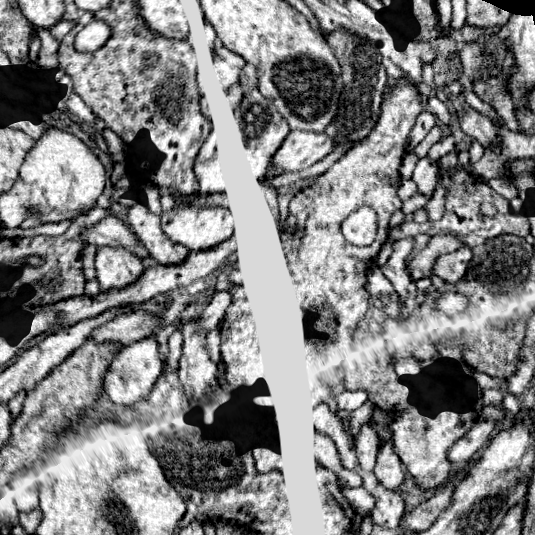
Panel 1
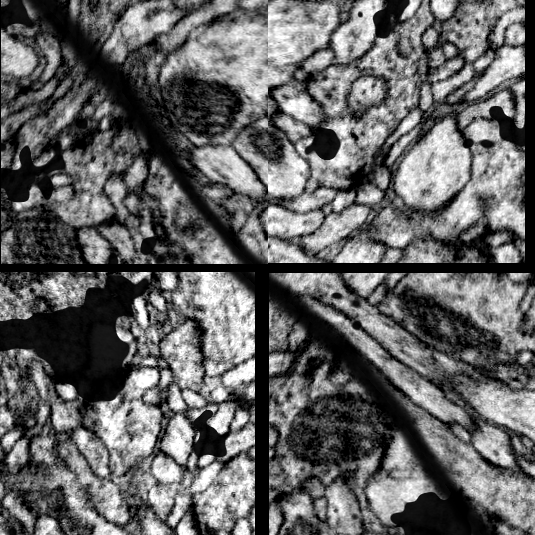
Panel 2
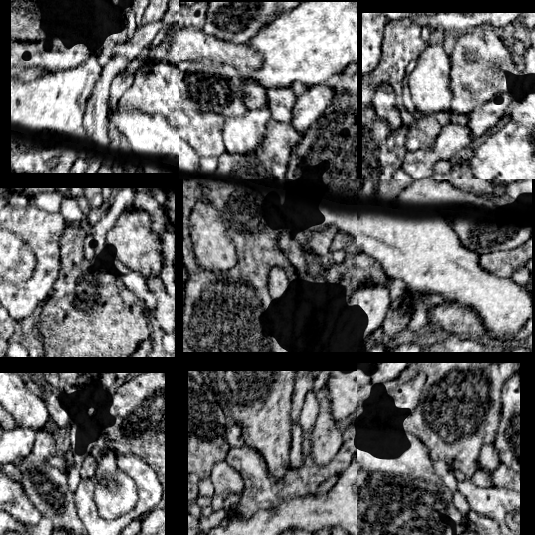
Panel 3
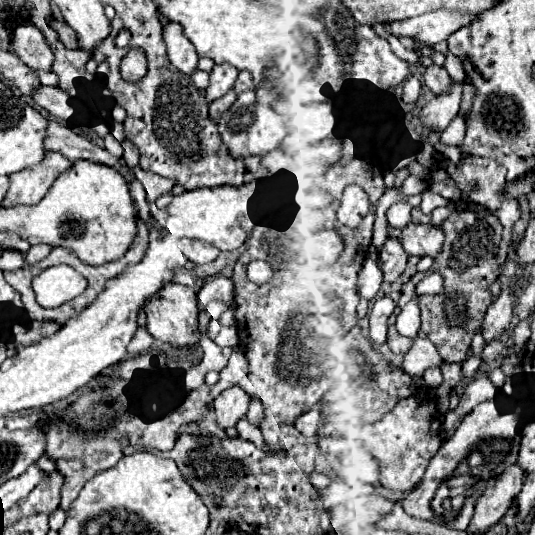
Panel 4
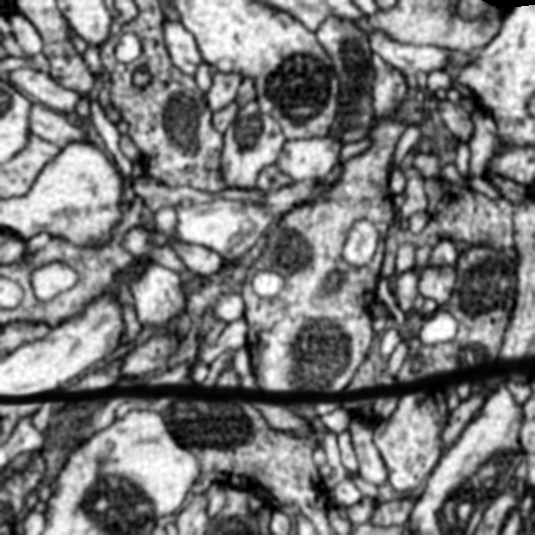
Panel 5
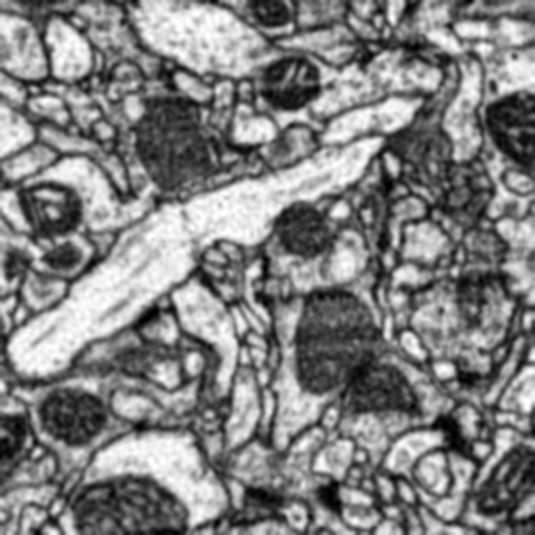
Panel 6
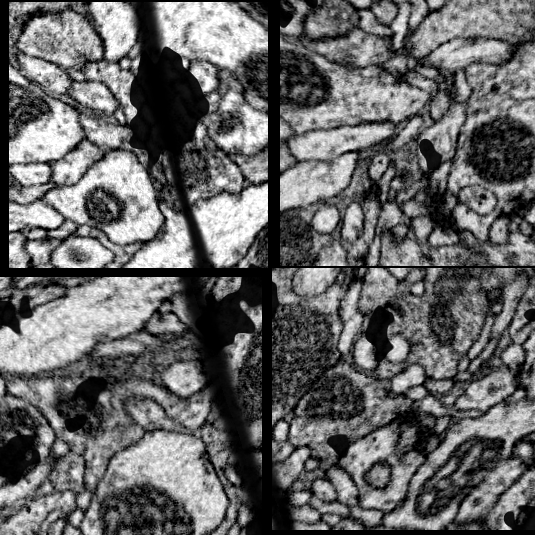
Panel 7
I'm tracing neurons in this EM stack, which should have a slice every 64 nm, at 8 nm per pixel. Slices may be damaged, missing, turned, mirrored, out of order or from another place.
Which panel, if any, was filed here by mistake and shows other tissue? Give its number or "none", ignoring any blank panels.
none

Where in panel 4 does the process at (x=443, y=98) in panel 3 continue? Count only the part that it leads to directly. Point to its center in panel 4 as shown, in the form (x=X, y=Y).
(x=83, y=12)

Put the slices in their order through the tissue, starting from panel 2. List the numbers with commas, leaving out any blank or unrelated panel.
2, 1, 5, 4, 7, 6, 3

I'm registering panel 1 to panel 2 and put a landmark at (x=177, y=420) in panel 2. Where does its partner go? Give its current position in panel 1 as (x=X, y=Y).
(x=373, y=417)

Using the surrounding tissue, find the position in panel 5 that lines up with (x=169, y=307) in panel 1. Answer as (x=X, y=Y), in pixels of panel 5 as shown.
(x=202, y=314)

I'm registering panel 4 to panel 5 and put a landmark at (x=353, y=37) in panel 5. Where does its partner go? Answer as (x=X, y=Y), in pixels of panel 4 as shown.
(x=344, y=10)

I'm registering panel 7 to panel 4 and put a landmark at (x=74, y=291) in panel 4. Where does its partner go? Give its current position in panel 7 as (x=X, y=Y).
(x=100, y=261)

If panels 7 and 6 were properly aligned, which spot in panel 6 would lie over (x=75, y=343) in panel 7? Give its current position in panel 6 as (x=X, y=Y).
(x=77, y=349)

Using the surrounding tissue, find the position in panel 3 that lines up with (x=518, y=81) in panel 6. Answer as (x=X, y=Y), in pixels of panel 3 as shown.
(x=51, y=113)

